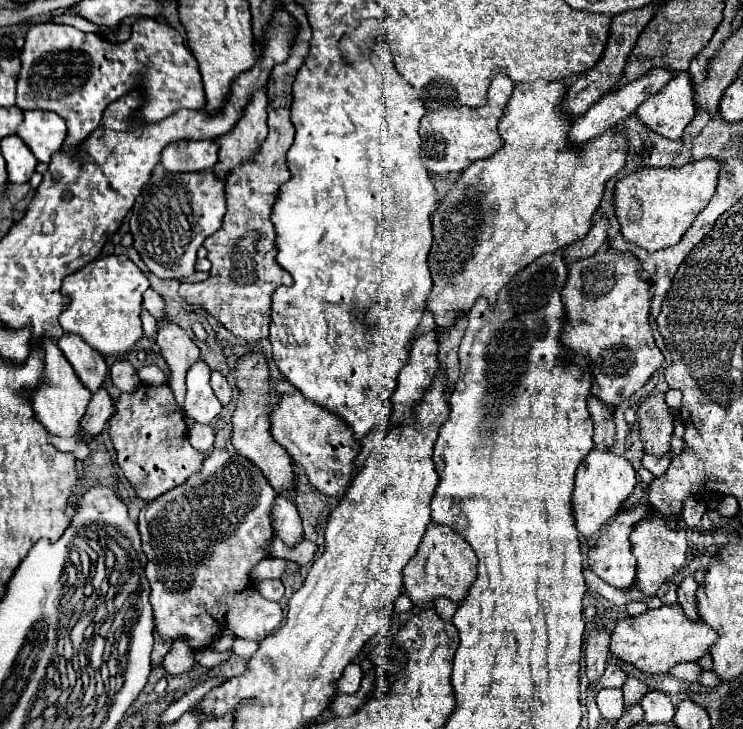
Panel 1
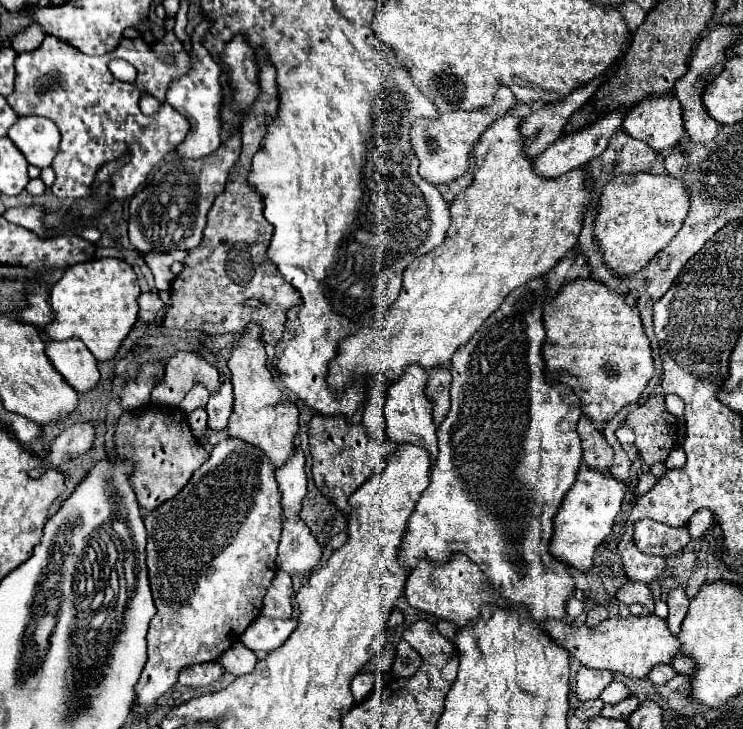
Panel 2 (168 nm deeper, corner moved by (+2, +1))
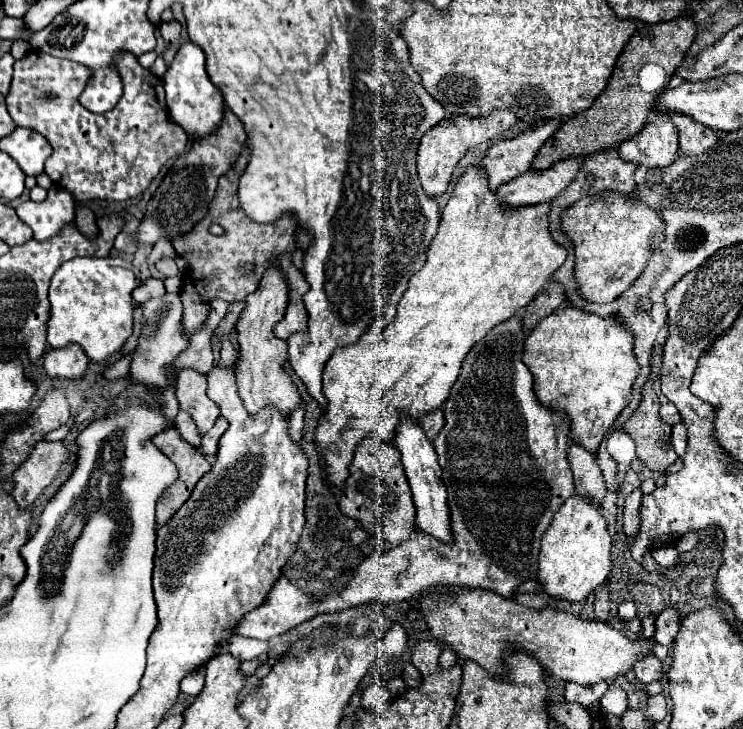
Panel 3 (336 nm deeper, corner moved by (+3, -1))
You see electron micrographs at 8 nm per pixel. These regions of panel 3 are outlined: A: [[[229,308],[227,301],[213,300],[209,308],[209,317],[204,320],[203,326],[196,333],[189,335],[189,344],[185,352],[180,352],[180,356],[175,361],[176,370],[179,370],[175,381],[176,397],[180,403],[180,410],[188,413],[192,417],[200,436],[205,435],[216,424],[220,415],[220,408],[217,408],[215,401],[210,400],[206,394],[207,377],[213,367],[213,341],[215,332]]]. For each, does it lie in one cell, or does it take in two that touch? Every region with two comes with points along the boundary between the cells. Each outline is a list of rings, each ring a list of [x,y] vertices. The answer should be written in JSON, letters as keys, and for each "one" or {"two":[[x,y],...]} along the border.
{"A":{"two":[[179,370],[190,367],[205,375]]}}

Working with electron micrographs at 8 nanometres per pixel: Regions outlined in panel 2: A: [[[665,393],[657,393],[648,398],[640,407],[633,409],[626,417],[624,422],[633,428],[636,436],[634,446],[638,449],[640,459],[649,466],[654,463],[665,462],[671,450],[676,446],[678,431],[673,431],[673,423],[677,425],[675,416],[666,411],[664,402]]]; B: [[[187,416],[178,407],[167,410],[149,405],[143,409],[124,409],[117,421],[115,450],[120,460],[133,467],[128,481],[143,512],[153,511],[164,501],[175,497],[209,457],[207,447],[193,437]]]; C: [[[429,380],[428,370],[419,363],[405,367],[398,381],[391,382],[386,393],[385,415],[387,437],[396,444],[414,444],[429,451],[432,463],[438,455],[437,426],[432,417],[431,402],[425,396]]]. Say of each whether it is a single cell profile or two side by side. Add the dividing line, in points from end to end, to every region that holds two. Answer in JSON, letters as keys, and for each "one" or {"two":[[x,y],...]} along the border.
{"A":"one","B":"one","C":"one"}

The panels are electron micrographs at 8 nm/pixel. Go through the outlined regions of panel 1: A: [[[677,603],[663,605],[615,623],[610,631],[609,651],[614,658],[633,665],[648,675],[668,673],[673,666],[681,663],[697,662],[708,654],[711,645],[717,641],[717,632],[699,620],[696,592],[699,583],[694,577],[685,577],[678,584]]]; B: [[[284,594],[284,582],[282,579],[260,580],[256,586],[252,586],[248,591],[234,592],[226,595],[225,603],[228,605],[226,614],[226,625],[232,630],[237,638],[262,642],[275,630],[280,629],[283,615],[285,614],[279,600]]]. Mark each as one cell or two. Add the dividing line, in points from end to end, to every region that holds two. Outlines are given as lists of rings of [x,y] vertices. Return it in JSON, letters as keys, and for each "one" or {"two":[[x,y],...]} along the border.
{"A":{"two":[[677,603],[689,619],[698,620]]},"B":{"two":[[255,586],[266,599],[278,603]]}}

